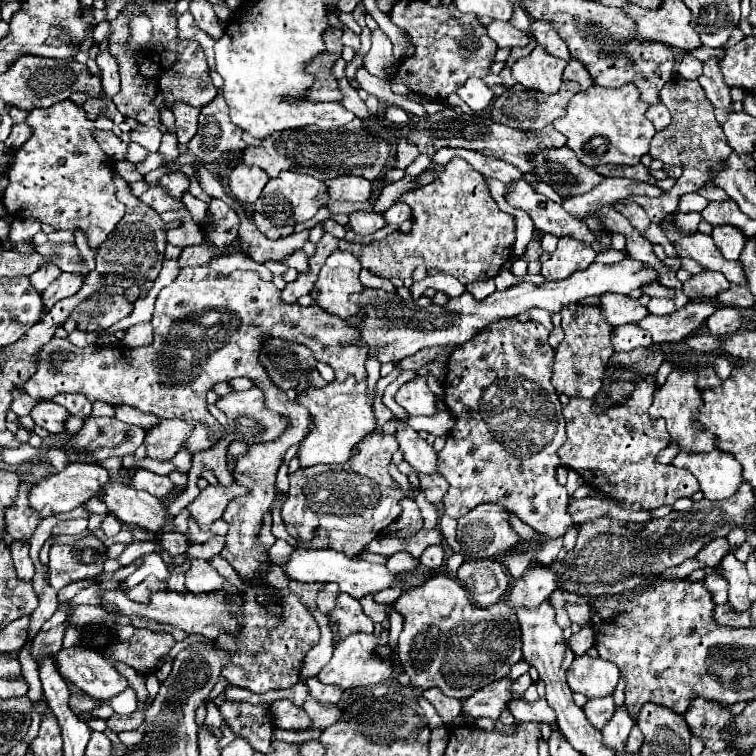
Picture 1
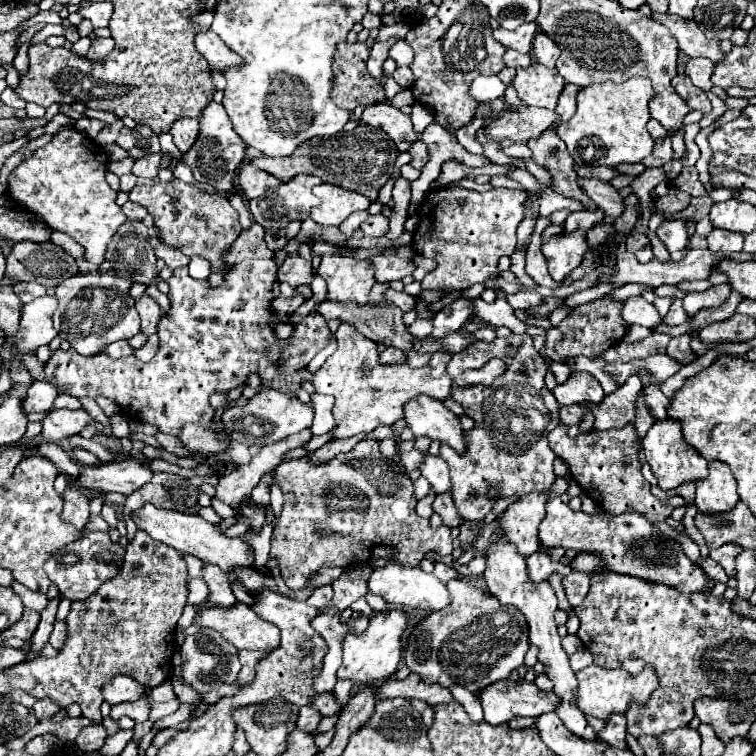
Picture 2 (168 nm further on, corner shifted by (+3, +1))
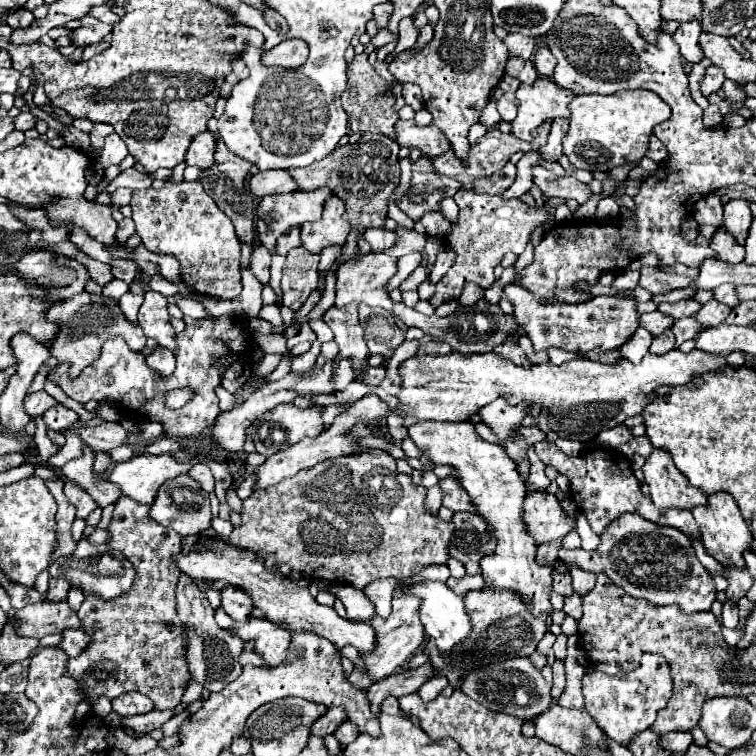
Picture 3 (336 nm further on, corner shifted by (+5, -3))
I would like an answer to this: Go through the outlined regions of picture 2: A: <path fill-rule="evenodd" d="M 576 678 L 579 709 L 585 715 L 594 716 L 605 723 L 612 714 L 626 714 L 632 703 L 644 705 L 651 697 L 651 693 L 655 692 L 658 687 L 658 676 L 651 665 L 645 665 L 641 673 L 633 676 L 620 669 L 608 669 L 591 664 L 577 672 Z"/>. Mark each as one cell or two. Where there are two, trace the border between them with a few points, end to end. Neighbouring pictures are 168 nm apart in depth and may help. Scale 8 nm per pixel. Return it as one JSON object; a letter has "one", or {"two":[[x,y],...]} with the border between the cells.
{"A":"one"}

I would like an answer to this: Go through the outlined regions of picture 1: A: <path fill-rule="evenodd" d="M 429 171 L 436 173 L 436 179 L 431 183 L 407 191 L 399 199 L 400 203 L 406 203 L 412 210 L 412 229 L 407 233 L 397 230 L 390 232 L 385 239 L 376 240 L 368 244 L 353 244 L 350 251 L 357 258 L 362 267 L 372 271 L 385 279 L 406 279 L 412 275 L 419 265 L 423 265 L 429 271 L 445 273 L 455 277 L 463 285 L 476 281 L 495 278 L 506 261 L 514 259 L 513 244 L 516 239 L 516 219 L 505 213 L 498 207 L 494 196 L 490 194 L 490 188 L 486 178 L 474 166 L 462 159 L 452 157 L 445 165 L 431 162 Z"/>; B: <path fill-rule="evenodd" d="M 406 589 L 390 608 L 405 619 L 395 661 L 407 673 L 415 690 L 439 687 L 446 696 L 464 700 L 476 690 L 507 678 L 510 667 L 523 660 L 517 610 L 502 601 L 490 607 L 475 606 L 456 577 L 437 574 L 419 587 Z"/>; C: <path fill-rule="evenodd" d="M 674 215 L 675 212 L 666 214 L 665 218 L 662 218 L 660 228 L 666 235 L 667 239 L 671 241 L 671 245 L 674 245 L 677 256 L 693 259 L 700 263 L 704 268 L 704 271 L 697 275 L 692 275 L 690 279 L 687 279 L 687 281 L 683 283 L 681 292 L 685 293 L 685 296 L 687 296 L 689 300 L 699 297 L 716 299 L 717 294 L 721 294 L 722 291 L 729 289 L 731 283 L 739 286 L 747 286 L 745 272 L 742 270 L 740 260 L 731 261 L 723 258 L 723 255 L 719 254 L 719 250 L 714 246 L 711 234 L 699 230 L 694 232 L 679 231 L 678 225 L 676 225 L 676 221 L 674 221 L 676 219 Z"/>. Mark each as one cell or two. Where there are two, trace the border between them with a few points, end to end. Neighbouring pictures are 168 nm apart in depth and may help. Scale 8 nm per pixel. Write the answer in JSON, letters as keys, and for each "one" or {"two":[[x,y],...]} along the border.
{"A":"one","B":"one","C":{"two":[[704,268],[717,270],[730,283]]}}

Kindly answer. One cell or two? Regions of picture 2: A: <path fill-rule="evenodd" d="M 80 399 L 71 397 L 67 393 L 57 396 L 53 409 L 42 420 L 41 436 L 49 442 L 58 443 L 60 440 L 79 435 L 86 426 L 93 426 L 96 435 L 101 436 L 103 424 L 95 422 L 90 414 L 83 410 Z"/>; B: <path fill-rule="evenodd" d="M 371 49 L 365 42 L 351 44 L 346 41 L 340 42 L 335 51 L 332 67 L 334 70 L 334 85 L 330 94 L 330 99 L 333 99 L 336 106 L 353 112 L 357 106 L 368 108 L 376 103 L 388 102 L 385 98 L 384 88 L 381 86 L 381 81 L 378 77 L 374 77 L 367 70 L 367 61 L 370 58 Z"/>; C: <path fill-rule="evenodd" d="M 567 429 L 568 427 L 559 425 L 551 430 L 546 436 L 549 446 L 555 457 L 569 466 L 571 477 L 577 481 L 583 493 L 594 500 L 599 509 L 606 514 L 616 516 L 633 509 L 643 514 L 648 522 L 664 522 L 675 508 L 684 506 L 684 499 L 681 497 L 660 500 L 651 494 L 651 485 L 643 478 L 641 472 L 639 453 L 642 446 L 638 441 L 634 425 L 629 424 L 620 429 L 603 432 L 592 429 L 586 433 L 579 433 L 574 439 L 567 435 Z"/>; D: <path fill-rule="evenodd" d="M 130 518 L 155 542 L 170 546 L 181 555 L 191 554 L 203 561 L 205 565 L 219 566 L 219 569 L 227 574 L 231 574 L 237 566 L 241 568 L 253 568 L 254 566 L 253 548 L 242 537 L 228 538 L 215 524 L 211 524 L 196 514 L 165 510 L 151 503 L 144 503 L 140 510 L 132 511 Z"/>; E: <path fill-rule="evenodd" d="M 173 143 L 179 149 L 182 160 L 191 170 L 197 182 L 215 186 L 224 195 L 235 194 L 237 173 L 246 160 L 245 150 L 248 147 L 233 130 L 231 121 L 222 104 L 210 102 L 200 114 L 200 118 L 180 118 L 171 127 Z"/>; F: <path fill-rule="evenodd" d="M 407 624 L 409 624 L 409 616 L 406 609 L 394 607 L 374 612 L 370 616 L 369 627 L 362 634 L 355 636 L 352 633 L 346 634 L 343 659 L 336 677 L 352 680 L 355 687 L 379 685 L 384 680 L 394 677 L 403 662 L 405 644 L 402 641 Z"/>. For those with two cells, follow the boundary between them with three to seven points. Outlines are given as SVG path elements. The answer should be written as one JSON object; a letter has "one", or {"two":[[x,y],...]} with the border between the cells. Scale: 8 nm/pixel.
{"A":{"two":[[80,408],[66,408],[53,409]]},"B":"one","C":"one","D":"one","E":{"two":[[198,118],[199,130],[197,137],[190,148],[181,155]]},"F":"one"}

